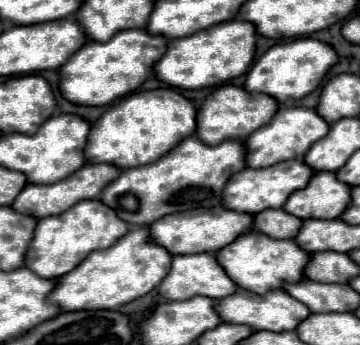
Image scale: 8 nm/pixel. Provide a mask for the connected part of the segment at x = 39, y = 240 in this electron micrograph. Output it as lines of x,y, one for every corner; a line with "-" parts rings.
98,199
80,201
66,213
44,217
38,221
26,257
26,267
32,269
38,277
58,279
62,277
62,273
70,273
70,269
74,269
78,261
84,261
92,251
114,245
114,241
118,241
126,233
128,233
128,225
114,213
114,209
106,209
106,205
102,205
102,201

